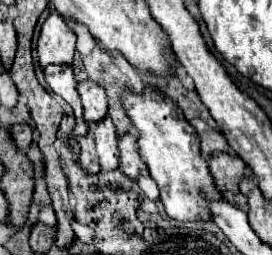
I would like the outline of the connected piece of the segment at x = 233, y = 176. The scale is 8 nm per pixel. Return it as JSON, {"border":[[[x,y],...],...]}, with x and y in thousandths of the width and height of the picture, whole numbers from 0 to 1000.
{"border":[[[798,596],[798,604],[783,604],[783,620],[768,635],[768,667],[776,667],[790,729],[820,761],[827,792],[901,824],[901,776],[879,753],[879,714],[893,714],[908,698],[901,635],[879,612]]]}

